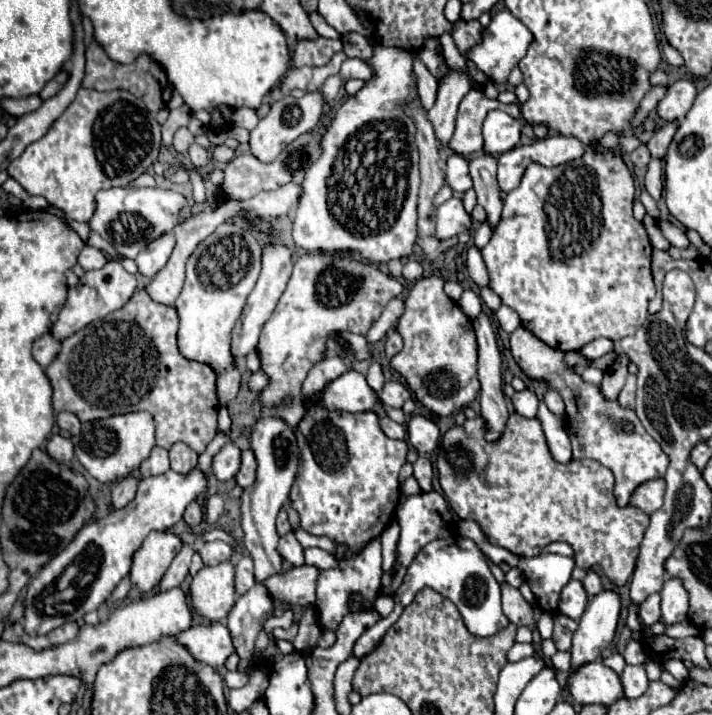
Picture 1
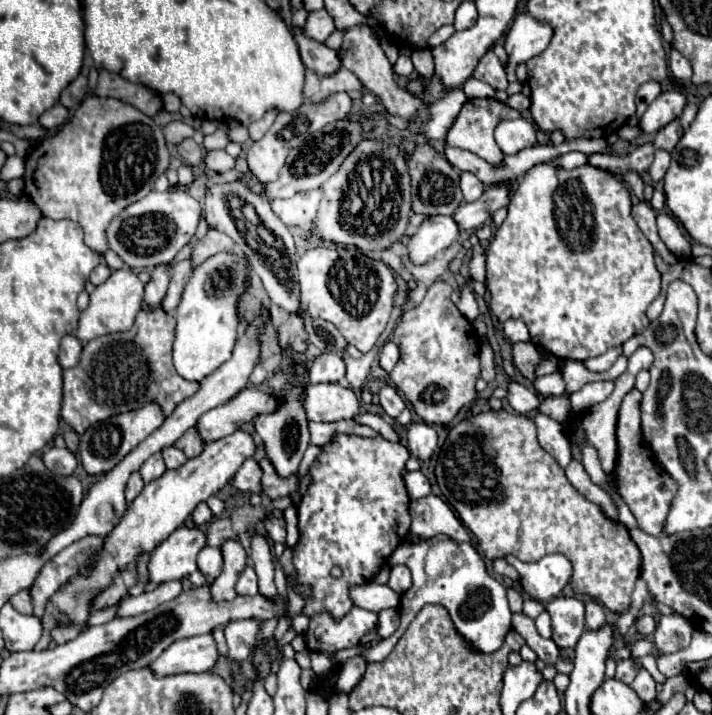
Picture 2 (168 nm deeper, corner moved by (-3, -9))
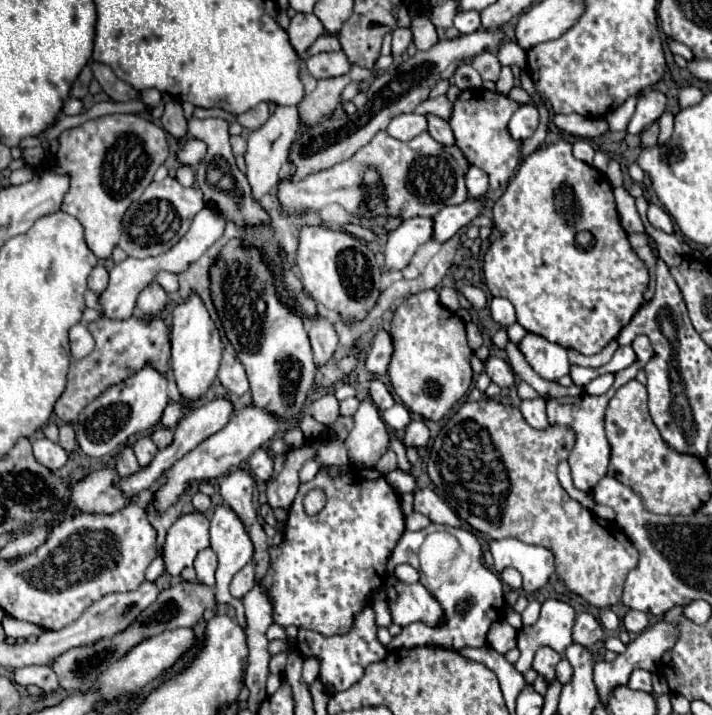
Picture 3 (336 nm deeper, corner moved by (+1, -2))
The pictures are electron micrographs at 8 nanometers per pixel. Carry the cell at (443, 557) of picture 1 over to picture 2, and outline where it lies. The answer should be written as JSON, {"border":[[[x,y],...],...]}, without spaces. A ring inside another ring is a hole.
{"border":[[[440,536],[432,538],[428,542],[400,544],[392,552],[392,556],[388,558],[388,565],[390,567],[396,564],[406,564],[410,568],[410,572],[412,572],[412,586],[400,598],[400,626],[398,626],[398,630],[390,638],[380,638],[376,642],[376,646],[370,646],[362,654],[362,658],[366,662],[382,662],[392,652],[394,644],[398,642],[398,638],[402,636],[402,632],[408,628],[408,624],[414,620],[414,616],[418,614],[418,610],[424,604],[440,604],[440,606],[444,606],[448,610],[448,614],[452,616],[452,622],[454,622],[456,630],[470,642],[472,648],[476,648],[480,652],[496,652],[502,646],[506,634],[512,630],[512,626],[510,626],[512,612],[508,608],[506,588],[494,576],[488,574],[482,556],[468,542],[458,544],[462,548],[462,552],[464,552],[464,564],[456,570],[456,586],[454,586],[454,590],[438,590],[438,580],[432,582],[432,584],[428,584],[428,576],[424,572],[426,554],[432,548],[432,544],[436,544],[438,540],[440,540]]]}

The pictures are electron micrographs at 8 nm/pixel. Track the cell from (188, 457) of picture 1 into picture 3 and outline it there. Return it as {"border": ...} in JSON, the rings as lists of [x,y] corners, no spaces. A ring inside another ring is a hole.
{"border":[[[154,427],[154,431],[152,431],[152,441],[156,443],[156,447],[168,447],[170,443],[172,443],[172,437],[174,437],[174,433],[170,431],[170,429],[166,429],[166,427]]]}

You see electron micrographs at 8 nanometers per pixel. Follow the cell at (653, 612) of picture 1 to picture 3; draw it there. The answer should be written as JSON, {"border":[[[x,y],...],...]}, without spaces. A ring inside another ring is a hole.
{"border":[[[630,609],[630,611],[624,615],[622,623],[624,623],[626,631],[630,631],[630,633],[642,633],[642,631],[648,627],[648,615],[642,613],[642,611]]]}

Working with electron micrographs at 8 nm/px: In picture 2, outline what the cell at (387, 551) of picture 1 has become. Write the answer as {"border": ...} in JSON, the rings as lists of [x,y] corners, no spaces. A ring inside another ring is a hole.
{"border":[[[396,564],[390,568],[390,580],[388,580],[388,586],[392,590],[396,590],[398,594],[406,592],[412,584],[412,578],[410,578],[410,570],[404,566],[404,564]]]}

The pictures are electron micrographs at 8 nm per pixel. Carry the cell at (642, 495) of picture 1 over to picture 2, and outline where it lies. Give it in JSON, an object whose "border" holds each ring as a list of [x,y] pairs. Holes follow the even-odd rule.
{"border":[[[634,388],[630,390],[620,406],[620,416],[618,416],[618,462],[614,468],[614,480],[618,486],[618,494],[622,500],[628,504],[630,512],[634,514],[638,526],[652,536],[660,536],[664,530],[666,514],[670,508],[670,502],[676,494],[676,484],[674,480],[662,470],[658,460],[652,456],[650,446],[642,440],[642,430],[640,430],[640,400],[642,394]]]}

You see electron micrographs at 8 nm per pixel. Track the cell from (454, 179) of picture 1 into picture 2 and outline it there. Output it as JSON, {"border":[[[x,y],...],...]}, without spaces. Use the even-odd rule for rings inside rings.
{"border":[[[462,172],[460,174],[460,190],[464,194],[464,202],[474,202],[484,192],[484,184],[474,174]]]}

